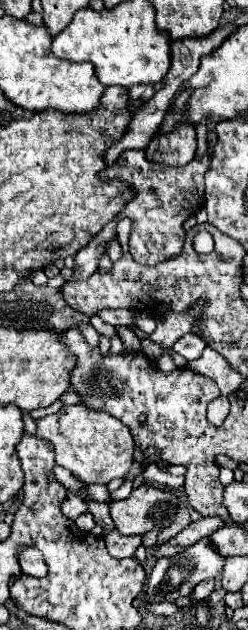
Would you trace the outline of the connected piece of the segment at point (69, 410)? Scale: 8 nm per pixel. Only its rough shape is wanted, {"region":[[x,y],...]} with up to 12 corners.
{"region":[[83,404],[39,418],[55,462],[85,484],[125,478],[131,430]]}

